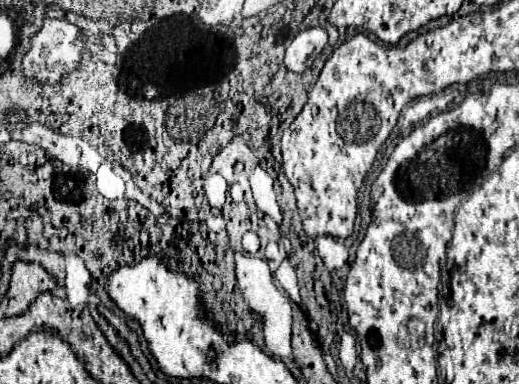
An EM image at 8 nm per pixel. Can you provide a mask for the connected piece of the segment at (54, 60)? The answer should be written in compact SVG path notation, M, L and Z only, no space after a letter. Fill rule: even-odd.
M45 19L43 29L33 37L31 51L23 57L25 77L37 79L41 83L55 83L65 73L77 69L77 61L83 55L83 35L77 25L63 19Z

